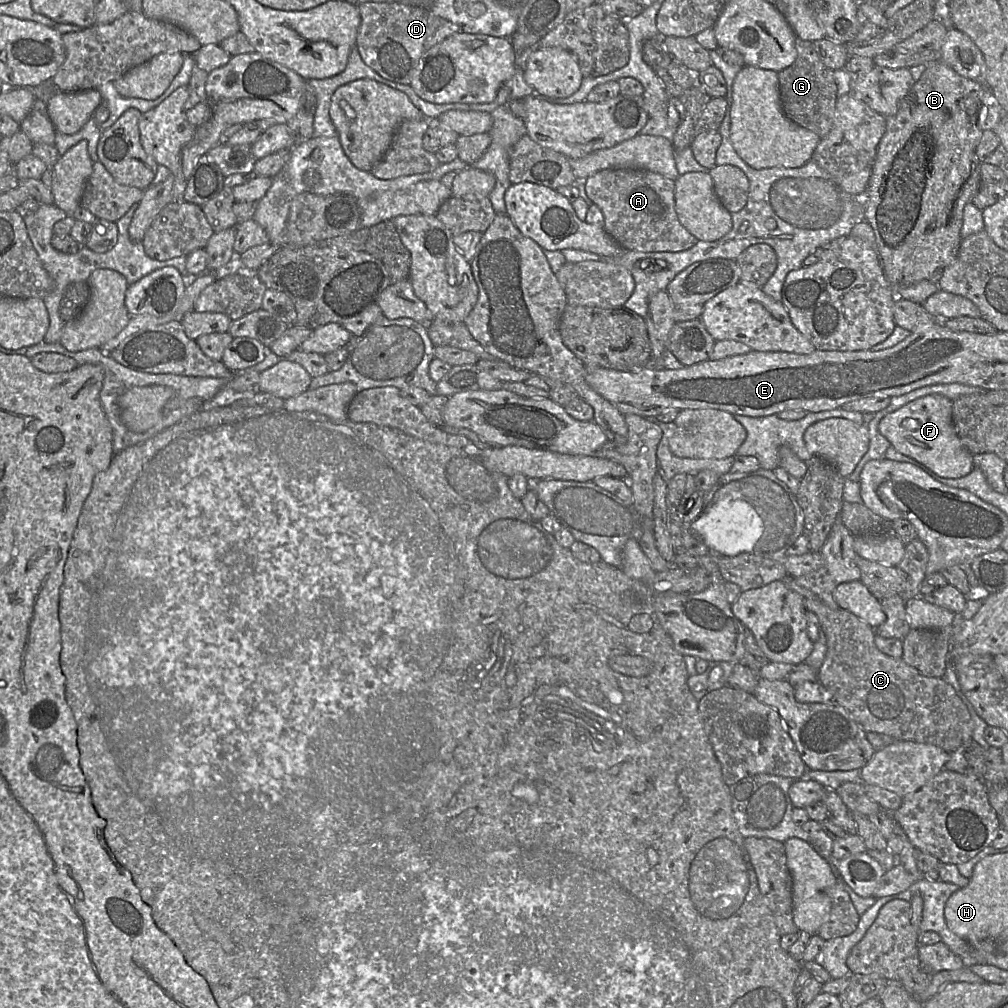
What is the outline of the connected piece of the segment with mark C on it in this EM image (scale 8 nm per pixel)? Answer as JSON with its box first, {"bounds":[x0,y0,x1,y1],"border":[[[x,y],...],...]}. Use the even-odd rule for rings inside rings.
{"bounds":[781,575,974,753],"border":[[[791,575],[781,579],[803,598],[806,610],[814,612],[826,636],[827,653],[818,671],[818,682],[833,695],[833,701],[844,707],[851,718],[866,732],[876,732],[895,740],[911,740],[933,744],[950,753],[972,739],[974,721],[954,688],[942,677],[927,677],[902,658],[881,652],[875,644],[875,629],[850,611],[826,605],[814,592],[796,583]]]}

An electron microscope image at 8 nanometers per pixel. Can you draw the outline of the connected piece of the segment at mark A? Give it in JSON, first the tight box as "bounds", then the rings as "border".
{"bounds":[585,169,699,252],"border":[[[604,169],[585,182],[589,199],[604,215],[604,229],[622,247],[638,252],[681,252],[699,240],[679,221],[675,210],[675,181],[639,169]]]}

